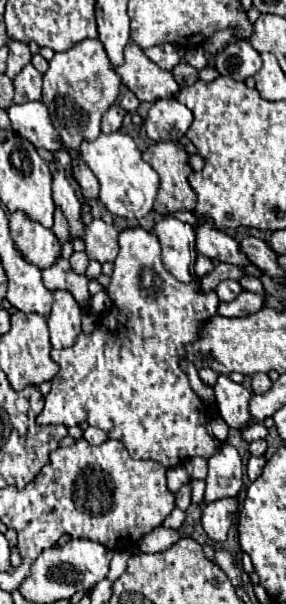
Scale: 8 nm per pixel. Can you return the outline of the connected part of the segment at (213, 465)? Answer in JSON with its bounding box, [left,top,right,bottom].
[206,444,242,502]

